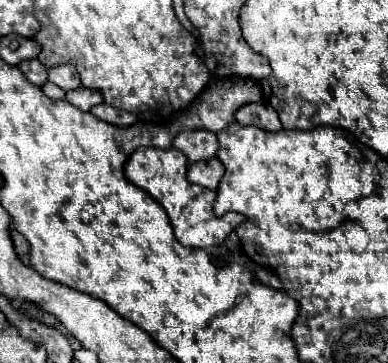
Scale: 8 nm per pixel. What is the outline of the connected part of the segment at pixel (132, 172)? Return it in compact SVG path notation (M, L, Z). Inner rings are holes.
M141 147L141 149L137 149L125 163L125 175L133 185L145 189L157 203L163 205L163 209L167 211L167 215L171 219L171 227L173 227L177 241L185 247L219 245L227 239L227 235L237 225L241 225L245 221L245 217L241 217L241 213L225 213L223 217L217 217L213 213L215 191L187 181L187 159L175 147L169 147L169 149Z

